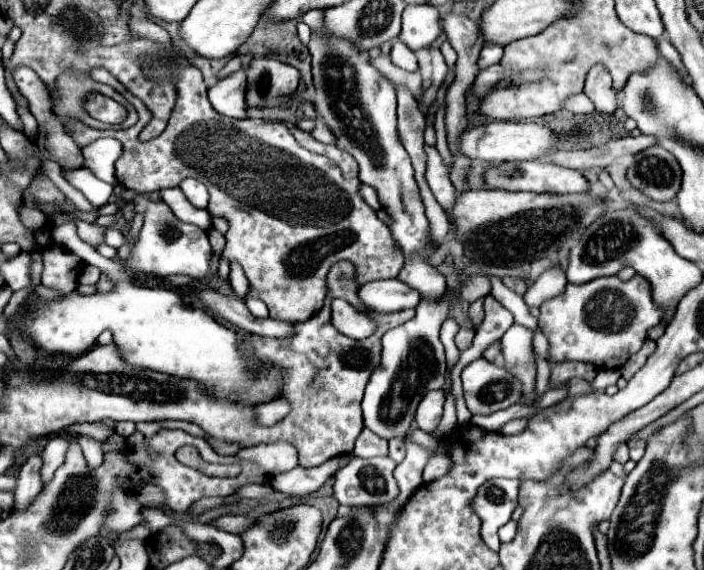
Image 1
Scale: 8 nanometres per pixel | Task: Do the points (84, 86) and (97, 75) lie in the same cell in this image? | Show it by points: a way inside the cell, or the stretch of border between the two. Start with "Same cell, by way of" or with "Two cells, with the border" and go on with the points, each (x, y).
Two cells, with the border (89, 73), (90, 78), (95, 83), (111, 86), (127, 97)

